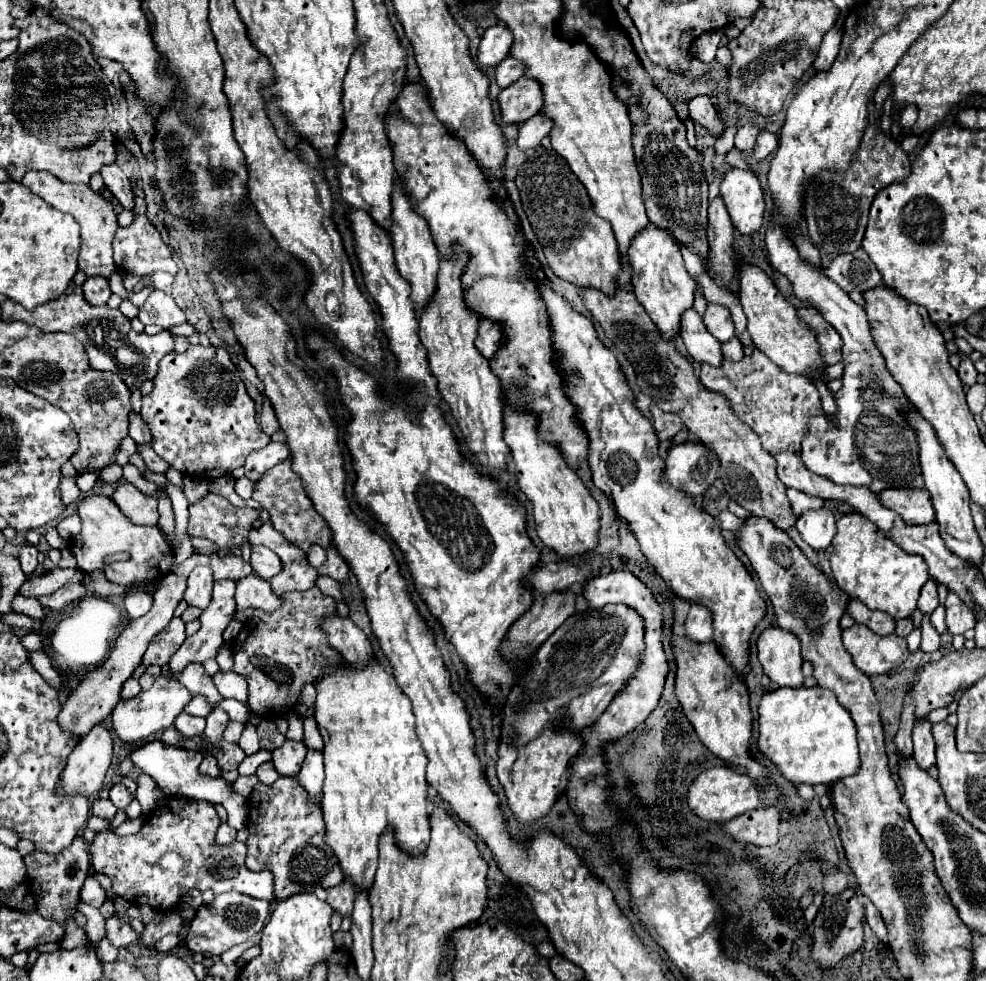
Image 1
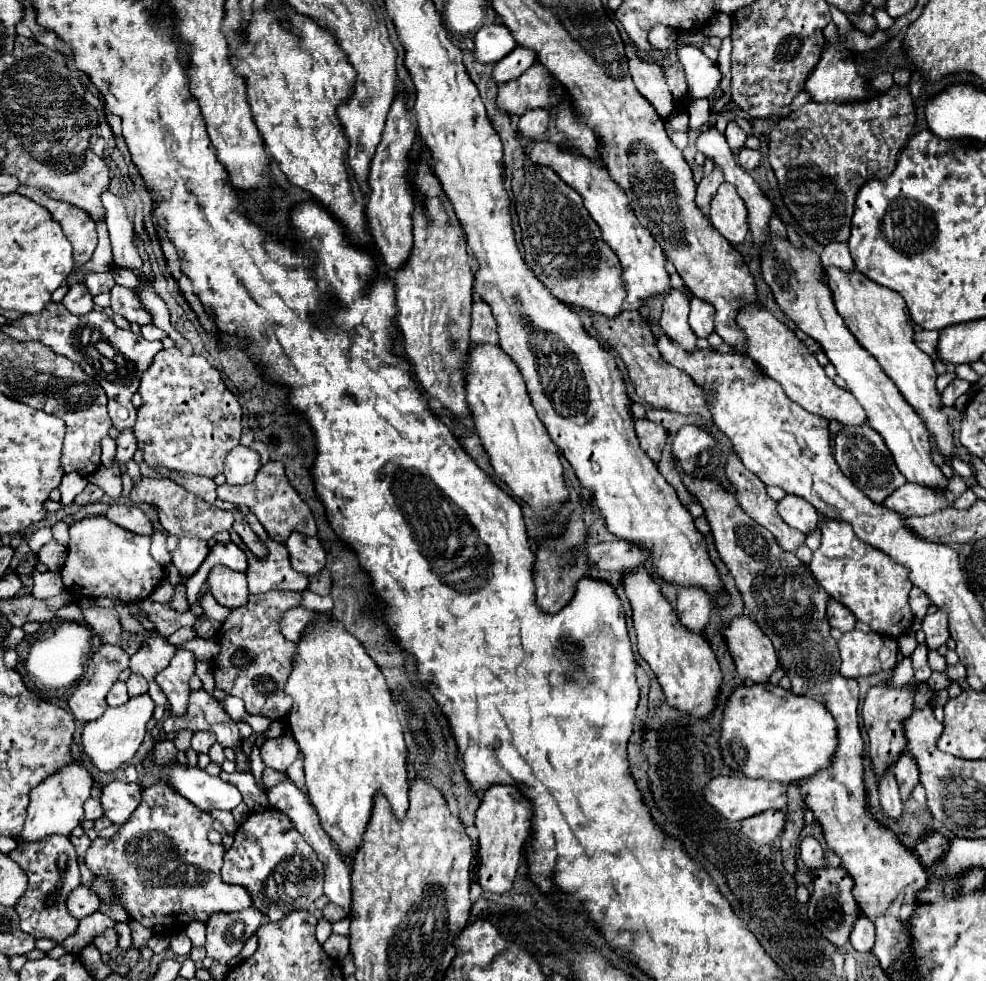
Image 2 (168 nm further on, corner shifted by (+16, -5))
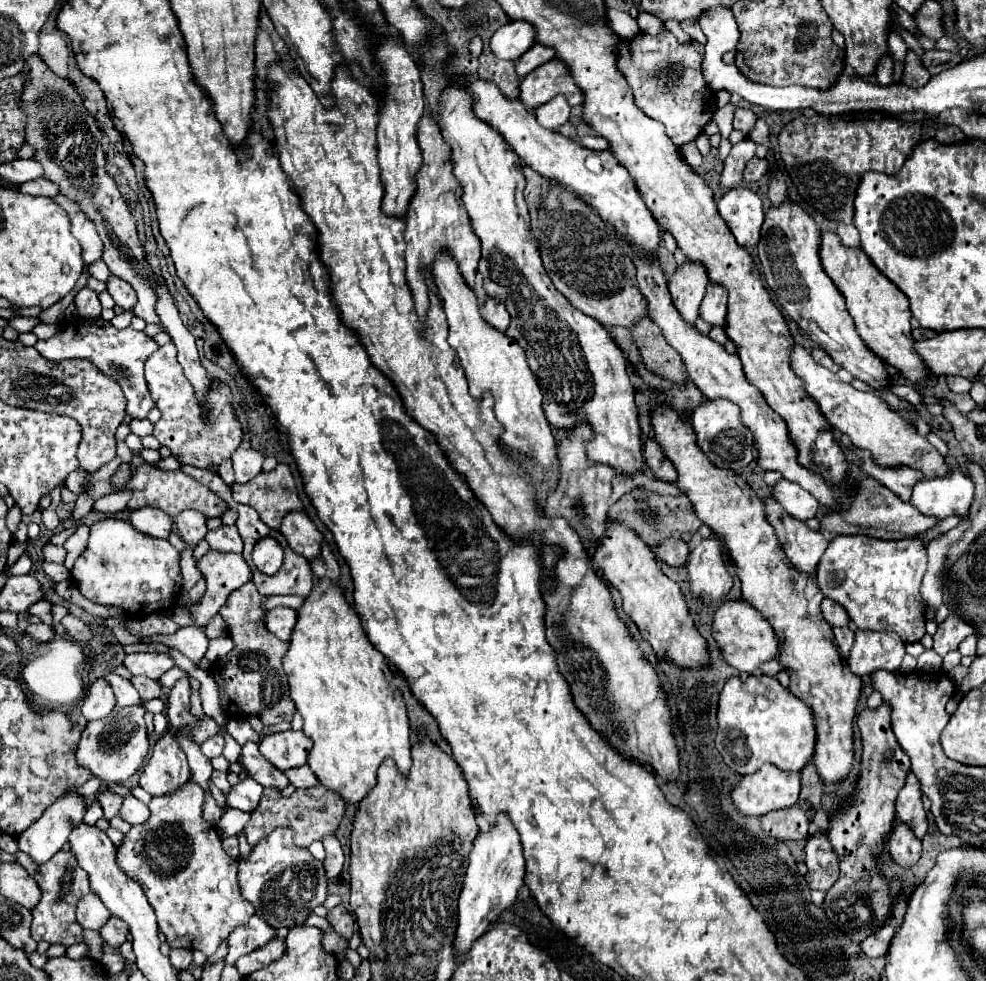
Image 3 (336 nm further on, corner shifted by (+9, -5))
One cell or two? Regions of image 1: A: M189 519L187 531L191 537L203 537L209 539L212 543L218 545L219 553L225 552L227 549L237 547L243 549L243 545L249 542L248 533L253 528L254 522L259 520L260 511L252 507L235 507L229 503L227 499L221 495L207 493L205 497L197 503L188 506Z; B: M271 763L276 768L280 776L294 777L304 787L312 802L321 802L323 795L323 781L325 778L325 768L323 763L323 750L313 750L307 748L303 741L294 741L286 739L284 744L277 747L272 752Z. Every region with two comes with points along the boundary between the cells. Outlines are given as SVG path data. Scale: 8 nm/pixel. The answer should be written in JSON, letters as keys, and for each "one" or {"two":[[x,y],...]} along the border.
{"A":"one","B":{"two":[[307,748],[301,763],[296,777]]}}

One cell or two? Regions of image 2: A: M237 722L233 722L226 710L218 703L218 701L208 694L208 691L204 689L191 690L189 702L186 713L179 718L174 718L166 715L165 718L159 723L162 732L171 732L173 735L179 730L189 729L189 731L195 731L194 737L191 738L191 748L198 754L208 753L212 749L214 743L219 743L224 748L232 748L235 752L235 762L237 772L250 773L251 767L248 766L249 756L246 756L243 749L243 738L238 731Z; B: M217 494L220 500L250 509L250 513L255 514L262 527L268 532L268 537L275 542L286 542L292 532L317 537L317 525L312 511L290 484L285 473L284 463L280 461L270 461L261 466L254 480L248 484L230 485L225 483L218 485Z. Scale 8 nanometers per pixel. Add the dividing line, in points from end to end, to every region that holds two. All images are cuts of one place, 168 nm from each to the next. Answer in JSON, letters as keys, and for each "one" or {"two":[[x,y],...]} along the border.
{"A":{"two":[[195,731],[208,730],[215,736],[217,742]]},"B":"one"}

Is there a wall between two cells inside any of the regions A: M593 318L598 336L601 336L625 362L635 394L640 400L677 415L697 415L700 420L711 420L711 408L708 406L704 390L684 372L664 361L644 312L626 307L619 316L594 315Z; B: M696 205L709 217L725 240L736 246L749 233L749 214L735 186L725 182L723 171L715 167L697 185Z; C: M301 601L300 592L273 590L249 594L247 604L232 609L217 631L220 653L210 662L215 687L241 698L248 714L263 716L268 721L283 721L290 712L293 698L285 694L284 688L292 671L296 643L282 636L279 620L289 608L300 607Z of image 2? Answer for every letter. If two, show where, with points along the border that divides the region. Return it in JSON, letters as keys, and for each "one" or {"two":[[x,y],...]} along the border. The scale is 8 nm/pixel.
{"A":"one","B":{"two":[[724,180],[710,201],[709,216]]},"C":"one"}

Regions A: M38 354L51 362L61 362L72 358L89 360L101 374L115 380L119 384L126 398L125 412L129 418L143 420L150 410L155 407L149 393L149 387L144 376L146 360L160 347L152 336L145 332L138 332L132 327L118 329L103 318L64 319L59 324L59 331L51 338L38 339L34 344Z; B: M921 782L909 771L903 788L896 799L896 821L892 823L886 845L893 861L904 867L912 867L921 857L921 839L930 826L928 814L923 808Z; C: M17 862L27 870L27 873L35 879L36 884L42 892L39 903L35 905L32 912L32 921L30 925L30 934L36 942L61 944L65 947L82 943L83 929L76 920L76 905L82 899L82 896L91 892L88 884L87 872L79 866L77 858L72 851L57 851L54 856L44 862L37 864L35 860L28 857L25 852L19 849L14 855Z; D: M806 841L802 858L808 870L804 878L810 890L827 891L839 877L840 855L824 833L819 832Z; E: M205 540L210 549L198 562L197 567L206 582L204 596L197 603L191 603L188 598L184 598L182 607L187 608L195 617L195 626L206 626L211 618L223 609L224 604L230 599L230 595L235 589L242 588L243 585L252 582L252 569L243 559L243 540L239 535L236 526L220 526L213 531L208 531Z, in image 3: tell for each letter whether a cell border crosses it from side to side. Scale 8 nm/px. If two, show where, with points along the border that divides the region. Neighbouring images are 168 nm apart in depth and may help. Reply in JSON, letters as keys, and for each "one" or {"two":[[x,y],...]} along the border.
{"A":"one","B":{"two":[[897,818],[903,820],[920,840]]},"C":"one","D":"one","E":{"two":[[209,549],[225,552],[241,555]]}}

